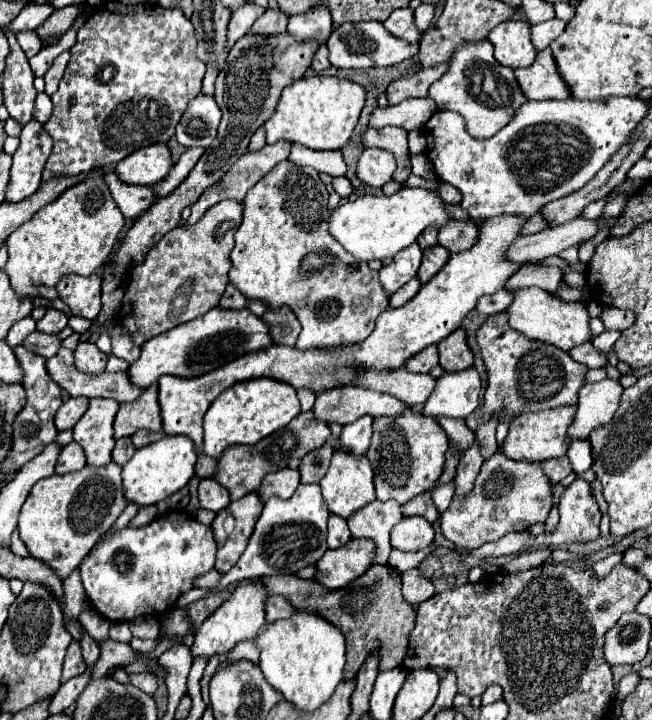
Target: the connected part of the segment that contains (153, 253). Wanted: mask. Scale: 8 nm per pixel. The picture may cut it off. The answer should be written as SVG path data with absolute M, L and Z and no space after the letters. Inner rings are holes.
M221 201L213 205L197 225L179 225L161 237L161 241L149 249L145 261L131 269L117 323L121 323L137 347L219 305L229 283L229 255L241 217L243 205L239 201Z

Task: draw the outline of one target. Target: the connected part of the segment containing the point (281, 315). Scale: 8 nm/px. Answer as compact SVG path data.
M287 305L281 309L269 309L263 317L269 323L273 341L277 345L295 345L301 333L301 323L297 321L297 315L291 309L287 309Z

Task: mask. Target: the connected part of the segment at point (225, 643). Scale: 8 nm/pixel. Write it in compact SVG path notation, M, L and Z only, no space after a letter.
M253 579L243 581L243 585L239 585L235 593L215 613L211 613L197 629L191 645L191 655L209 659L213 655L229 653L241 641L251 641L261 629L261 625L265 623L265 607L263 607L265 599L267 599L267 593L259 583L253 583Z

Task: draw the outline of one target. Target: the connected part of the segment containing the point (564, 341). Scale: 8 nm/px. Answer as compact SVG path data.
M523 287L523 289L509 289L513 293L513 301L507 307L509 327L523 333L529 339L551 343L563 351L569 351L575 345L581 345L591 339L589 331L589 313L583 303L569 303L561 297L547 293L539 287Z

